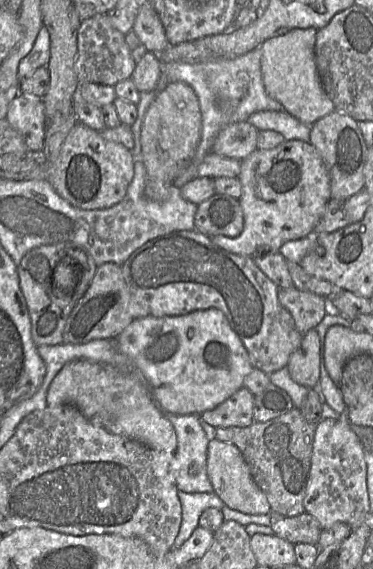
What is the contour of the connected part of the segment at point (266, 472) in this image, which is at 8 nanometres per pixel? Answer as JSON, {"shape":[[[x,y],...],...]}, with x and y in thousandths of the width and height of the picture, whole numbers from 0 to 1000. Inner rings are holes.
{"shape":[[[786,715],[769,726],[716,742],[681,742],[665,750],[582,752],[576,770],[625,780],[643,791],[678,844],[713,870],[727,900],[788,909],[818,900],[812,879],[831,840],[842,764],[845,747],[826,743],[804,721]]]}

